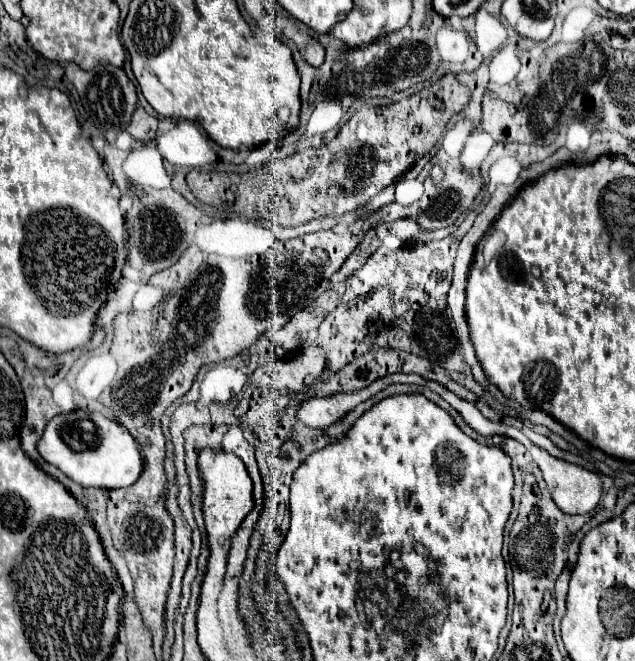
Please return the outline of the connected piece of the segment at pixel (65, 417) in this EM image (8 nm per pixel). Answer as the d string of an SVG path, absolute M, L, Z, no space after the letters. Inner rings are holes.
M74 410L52 418L38 442L38 452L46 462L58 466L78 484L98 486L104 490L132 486L144 466L140 444L126 428L120 426L118 420L110 420L100 412L86 410Z

